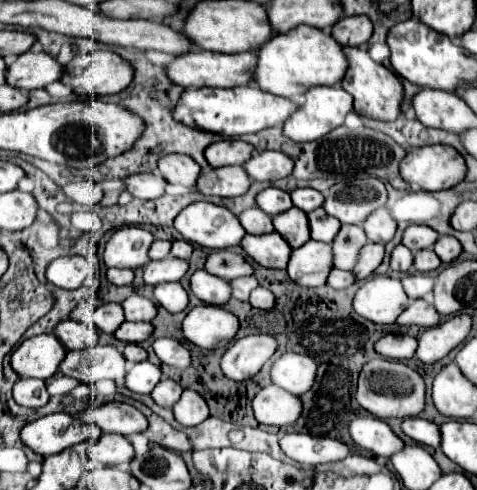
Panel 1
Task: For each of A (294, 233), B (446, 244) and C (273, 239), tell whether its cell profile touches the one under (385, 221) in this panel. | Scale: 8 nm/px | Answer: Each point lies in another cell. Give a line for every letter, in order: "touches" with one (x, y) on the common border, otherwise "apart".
A: apart
B: apart
C: apart

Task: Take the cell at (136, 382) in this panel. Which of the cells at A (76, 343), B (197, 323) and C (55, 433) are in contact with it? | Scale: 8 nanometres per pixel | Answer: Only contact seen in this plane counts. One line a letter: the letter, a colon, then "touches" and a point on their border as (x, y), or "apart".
A: apart
B: apart
C: apart

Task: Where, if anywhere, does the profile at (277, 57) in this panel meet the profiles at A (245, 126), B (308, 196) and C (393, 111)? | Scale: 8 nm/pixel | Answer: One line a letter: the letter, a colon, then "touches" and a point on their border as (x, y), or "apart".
A: touches (275, 94)
B: apart
C: touches (348, 64)

